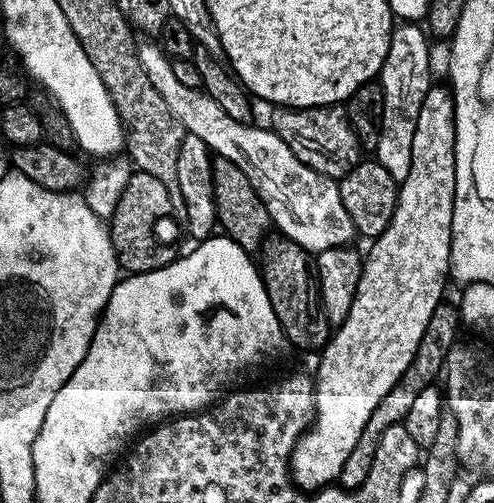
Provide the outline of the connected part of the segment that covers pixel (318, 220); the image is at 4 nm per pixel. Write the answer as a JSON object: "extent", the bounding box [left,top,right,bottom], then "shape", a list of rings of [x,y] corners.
{"extent":[137,43,355,254],"shape":[[[157,43],[137,45],[140,66],[148,74],[148,82],[160,90],[160,98],[168,102],[168,110],[182,124],[186,132],[204,138],[211,153],[228,158],[248,174],[252,186],[266,204],[273,227],[311,254],[329,248],[341,248],[355,239],[354,223],[344,210],[338,180],[304,166],[296,154],[269,127],[253,128],[253,123],[228,118],[220,106],[202,88],[189,88],[176,82],[171,57]]]}

